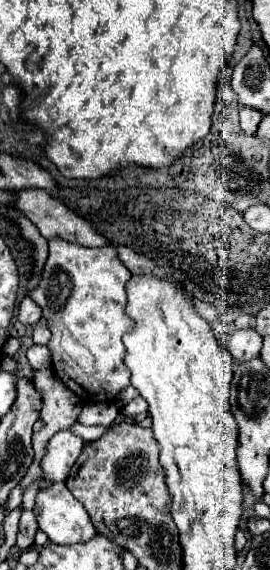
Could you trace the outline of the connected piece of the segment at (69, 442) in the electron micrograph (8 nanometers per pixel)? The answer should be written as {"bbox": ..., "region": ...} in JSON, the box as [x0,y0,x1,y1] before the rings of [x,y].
{"bbox":[20,430,84,510],"region":[[[60,430],[56,432],[48,444],[46,444],[46,454],[40,460],[40,480],[32,482],[26,492],[24,492],[24,502],[20,504],[20,510],[32,510],[34,508],[34,498],[44,488],[48,482],[64,482],[70,474],[70,468],[78,460],[82,452],[84,440],[70,430]]]}

